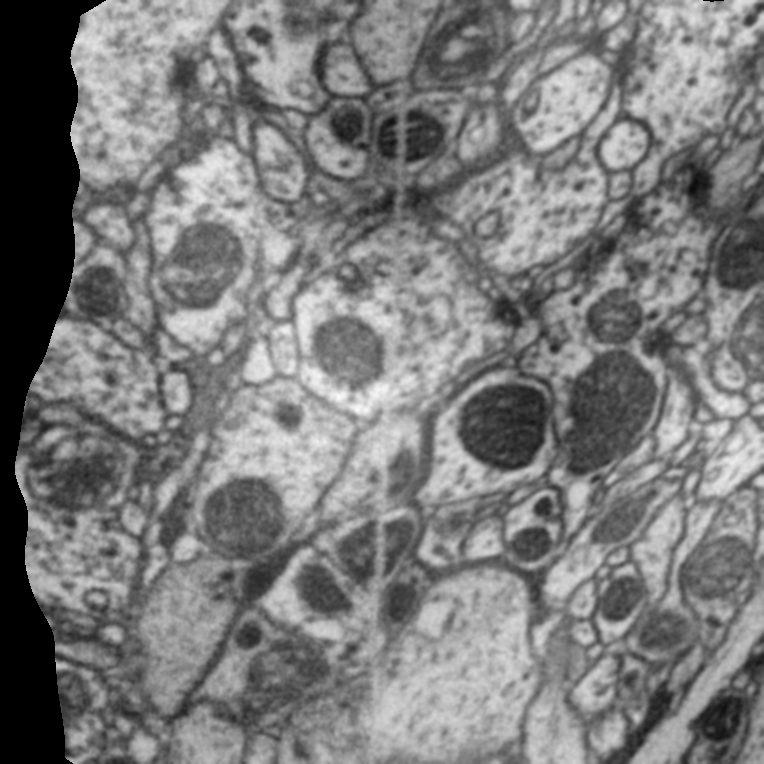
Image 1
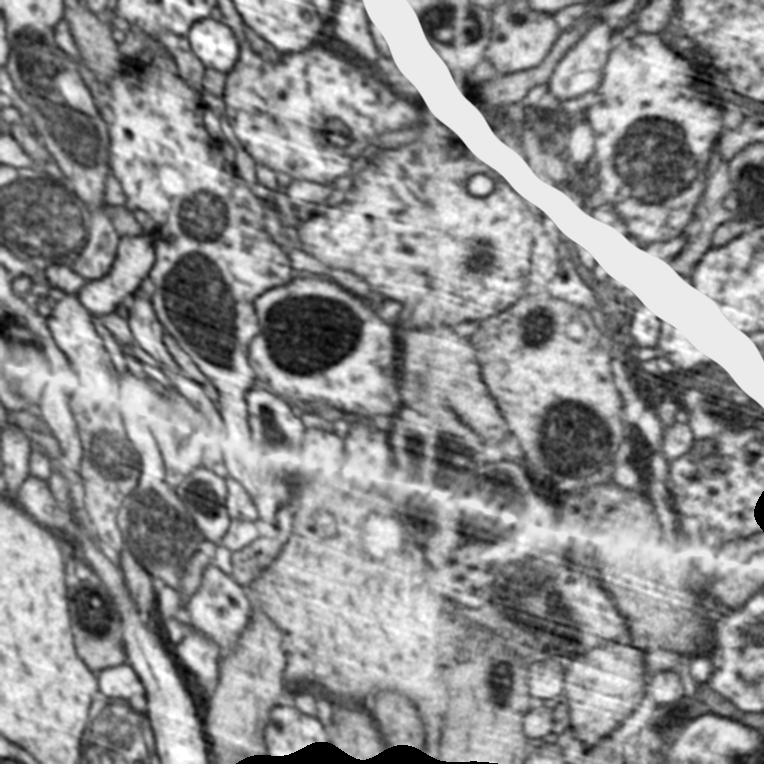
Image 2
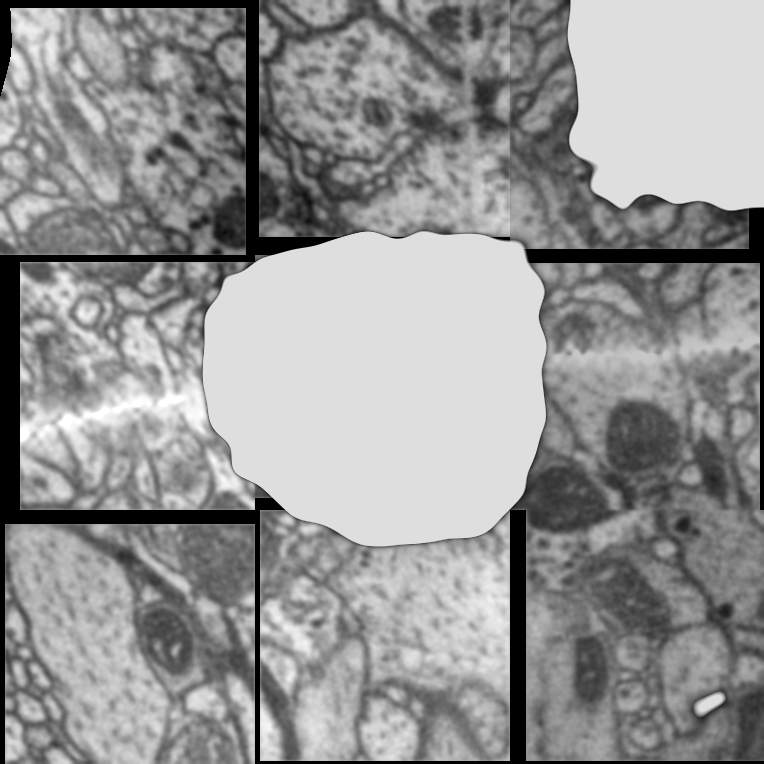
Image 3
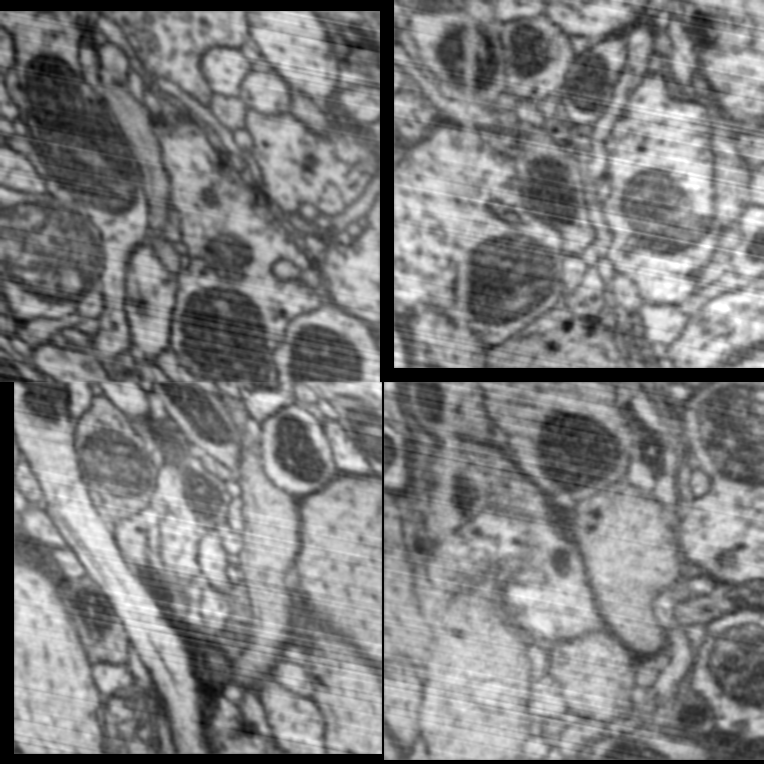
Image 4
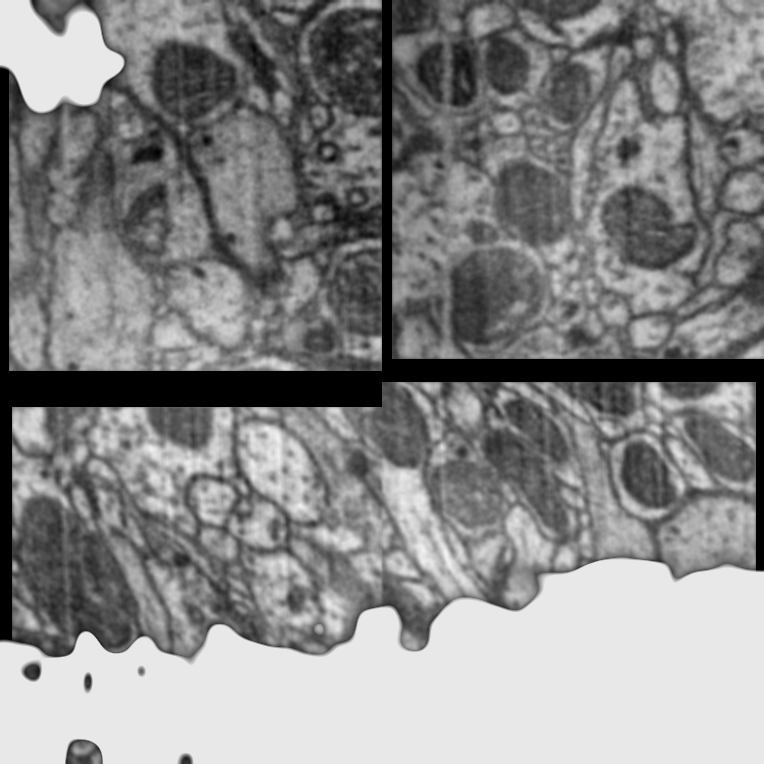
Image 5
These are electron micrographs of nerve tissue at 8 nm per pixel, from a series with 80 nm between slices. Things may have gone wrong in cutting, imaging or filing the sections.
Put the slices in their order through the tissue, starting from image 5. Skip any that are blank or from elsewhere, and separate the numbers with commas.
5, 4, 1, 2, 3

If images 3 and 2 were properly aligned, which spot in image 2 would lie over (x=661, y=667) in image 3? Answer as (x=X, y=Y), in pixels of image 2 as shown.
(x=573, y=692)

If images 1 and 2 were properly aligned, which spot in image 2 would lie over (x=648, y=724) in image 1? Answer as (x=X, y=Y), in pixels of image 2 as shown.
(x=161, y=624)

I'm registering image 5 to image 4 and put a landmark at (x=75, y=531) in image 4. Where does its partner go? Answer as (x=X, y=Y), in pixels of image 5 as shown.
(x=431, y=563)

